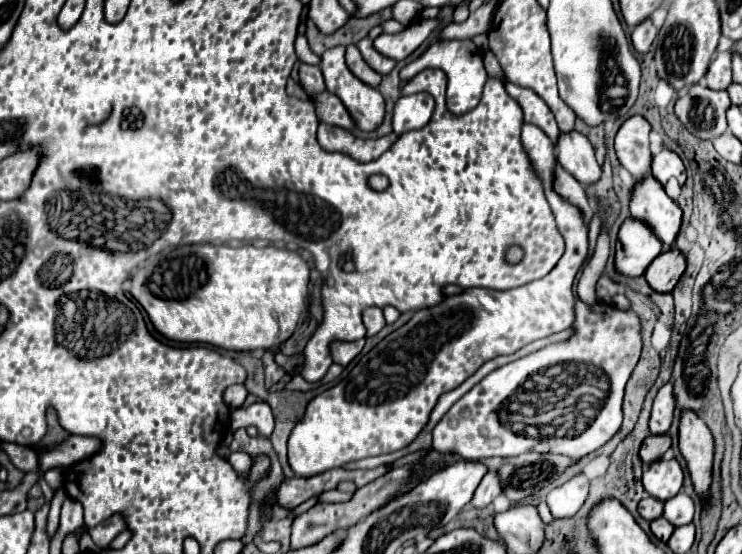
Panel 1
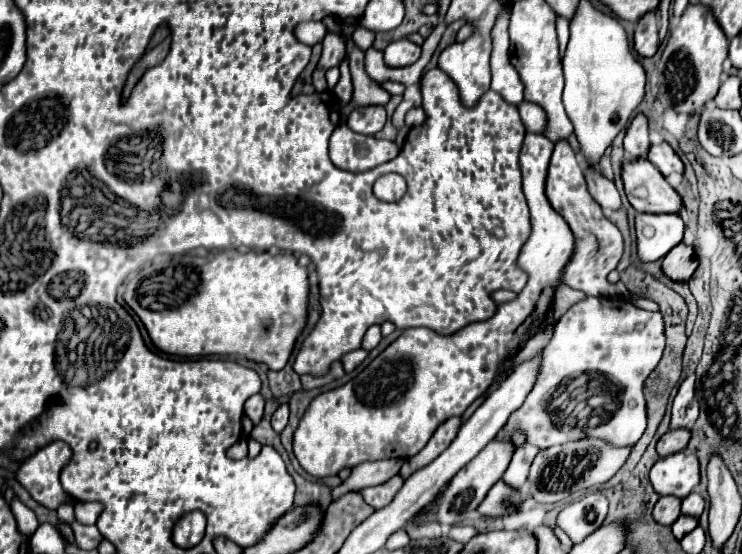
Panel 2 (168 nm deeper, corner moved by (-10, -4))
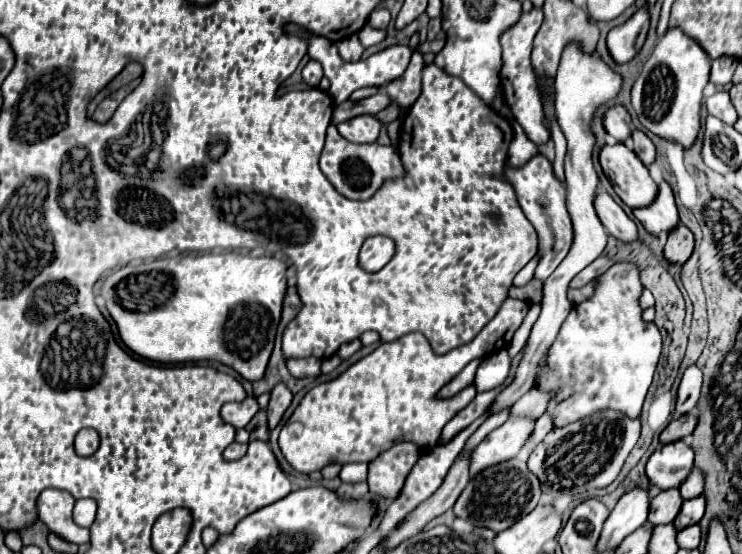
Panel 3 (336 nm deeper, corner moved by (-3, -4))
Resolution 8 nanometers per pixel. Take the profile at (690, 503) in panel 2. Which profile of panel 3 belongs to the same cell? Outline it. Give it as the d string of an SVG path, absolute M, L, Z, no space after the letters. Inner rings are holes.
M693 470L689 474L689 478L685 480L685 484L681 484L679 492L681 492L683 500L691 500L693 496L699 496L703 492L703 476L697 470Z

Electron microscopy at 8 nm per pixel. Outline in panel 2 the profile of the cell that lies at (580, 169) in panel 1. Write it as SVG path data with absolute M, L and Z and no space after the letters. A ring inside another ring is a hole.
M584 168L584 176L586 176L586 182L588 182L588 190L592 194L592 198L600 204L600 208L610 214L610 212L616 212L622 208L622 200L620 200L620 194L614 186L612 180L604 178L598 172L588 172L588 168Z

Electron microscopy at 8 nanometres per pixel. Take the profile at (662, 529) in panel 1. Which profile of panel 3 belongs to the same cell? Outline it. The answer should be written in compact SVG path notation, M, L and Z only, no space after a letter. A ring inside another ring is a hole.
M703 496L685 500L683 506L681 506L681 512L677 514L677 520L673 520L675 530L683 530L683 528L687 528L687 526L697 524L697 522L701 520L703 512L705 512L705 498L703 498Z

